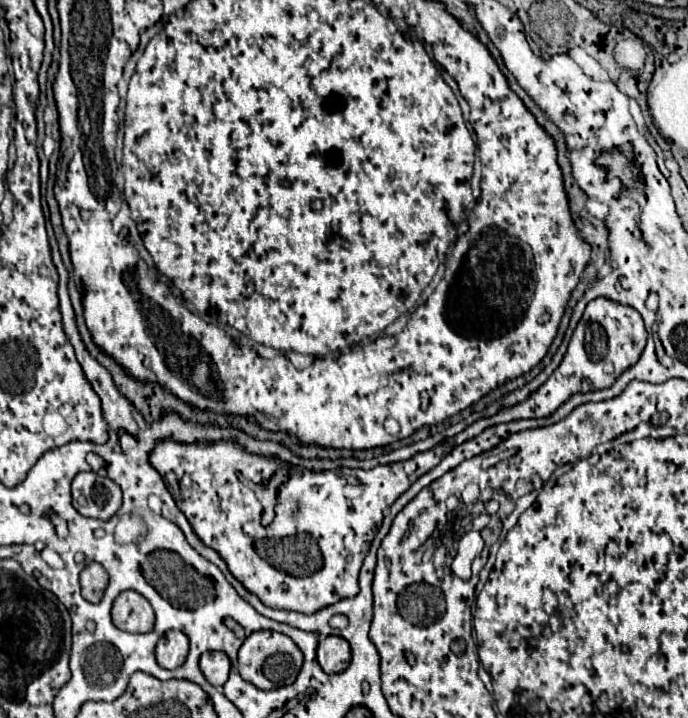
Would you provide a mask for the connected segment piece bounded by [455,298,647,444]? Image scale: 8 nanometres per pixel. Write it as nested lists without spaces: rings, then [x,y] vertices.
[[[609,298],[591,300],[587,304],[581,320],[577,322],[577,328],[571,336],[569,348],[567,348],[561,364],[555,368],[555,372],[549,376],[549,380],[541,388],[537,388],[527,400],[523,400],[515,406],[505,406],[495,416],[481,418],[481,420],[473,422],[471,426],[467,426],[461,434],[455,436],[455,444],[465,442],[467,438],[473,438],[475,434],[479,434],[479,430],[485,430],[487,426],[495,426],[501,422],[513,422],[513,420],[521,420],[521,418],[545,418],[545,416],[553,414],[569,396],[573,396],[577,392],[601,390],[601,388],[611,386],[623,370],[627,370],[629,366],[633,366],[639,360],[639,356],[645,348],[645,340],[647,340],[647,330],[645,330],[641,314],[635,308],[623,306]]]

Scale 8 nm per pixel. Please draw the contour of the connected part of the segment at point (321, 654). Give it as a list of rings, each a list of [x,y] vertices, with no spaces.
[[[327,636],[327,638],[323,638],[319,642],[317,658],[319,658],[321,668],[327,674],[343,672],[349,666],[349,662],[351,662],[349,642],[345,638],[341,638],[341,636]]]

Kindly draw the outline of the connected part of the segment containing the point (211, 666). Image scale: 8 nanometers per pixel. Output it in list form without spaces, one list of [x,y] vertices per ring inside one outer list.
[[[205,652],[199,660],[199,668],[213,686],[221,688],[227,682],[231,662],[223,652]]]

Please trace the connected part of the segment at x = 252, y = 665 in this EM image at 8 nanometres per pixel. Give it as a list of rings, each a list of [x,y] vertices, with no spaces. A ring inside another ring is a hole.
[[[273,630],[253,632],[239,648],[239,674],[241,674],[241,678],[261,690],[273,690],[273,688],[293,684],[301,666],[303,666],[301,650],[297,648],[297,644],[289,636],[285,636],[281,632],[273,632]]]

